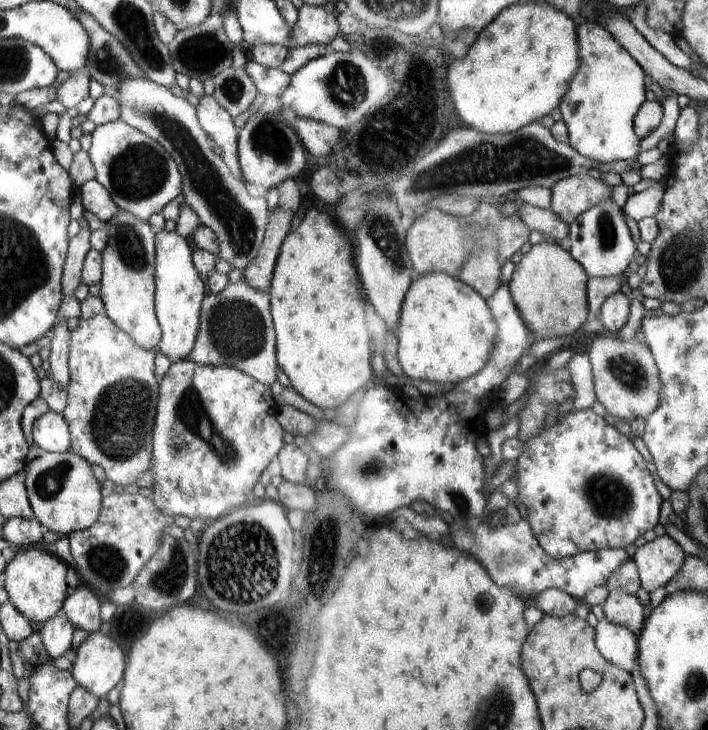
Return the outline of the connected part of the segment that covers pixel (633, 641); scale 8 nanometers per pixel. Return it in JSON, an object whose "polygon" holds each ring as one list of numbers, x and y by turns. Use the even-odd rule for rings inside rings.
{"polygon":[[602,619,595,627,595,645,609,663,627,673,638,670,638,636,629,628]]}

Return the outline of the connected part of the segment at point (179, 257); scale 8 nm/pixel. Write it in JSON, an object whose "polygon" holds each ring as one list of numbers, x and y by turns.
{"polygon":[[162,229,159,233,155,234,155,313,158,319,158,322,161,326,161,341,160,341,160,350,162,354,166,354,170,360,184,360,187,358,187,356,192,352,192,349,195,345,195,340,198,334,199,329,199,320,202,310,202,303,204,300,204,297,206,296,206,279,196,270,196,267,194,266,194,263,192,262,193,256,192,253,194,252,194,246,192,245,192,242,190,240,183,239,182,236,180,236,176,230,172,232,168,232,165,229]]}

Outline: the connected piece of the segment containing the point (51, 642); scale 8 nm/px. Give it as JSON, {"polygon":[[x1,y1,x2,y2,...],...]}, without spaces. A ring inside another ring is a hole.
{"polygon":[[62,613,47,620,44,626,42,626,39,635,41,636,48,656,55,659,68,652,72,646,74,630,75,626]]}

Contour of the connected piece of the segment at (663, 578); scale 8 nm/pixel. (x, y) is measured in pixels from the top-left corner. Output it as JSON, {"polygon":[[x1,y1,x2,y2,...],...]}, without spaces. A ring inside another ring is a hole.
{"polygon":[[667,534,646,541,633,556,641,587,650,593,666,586,680,570,686,555,685,550]]}

